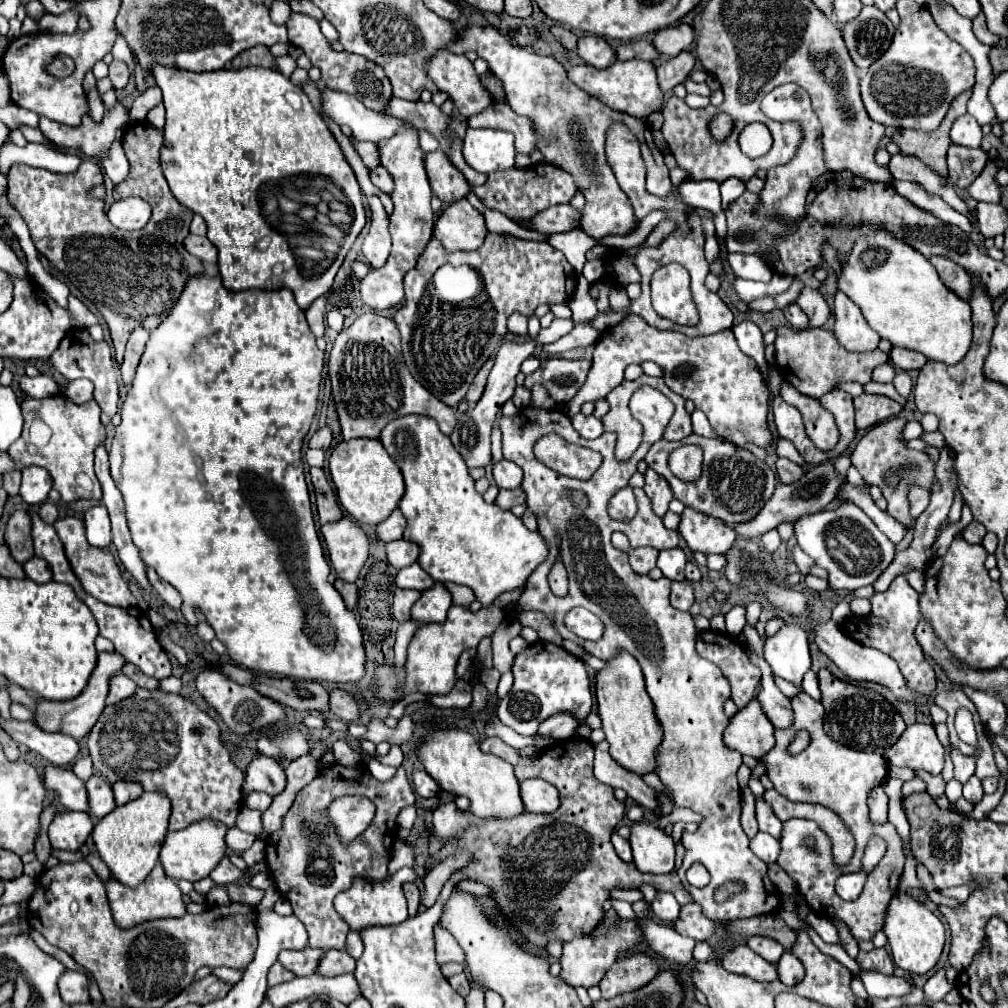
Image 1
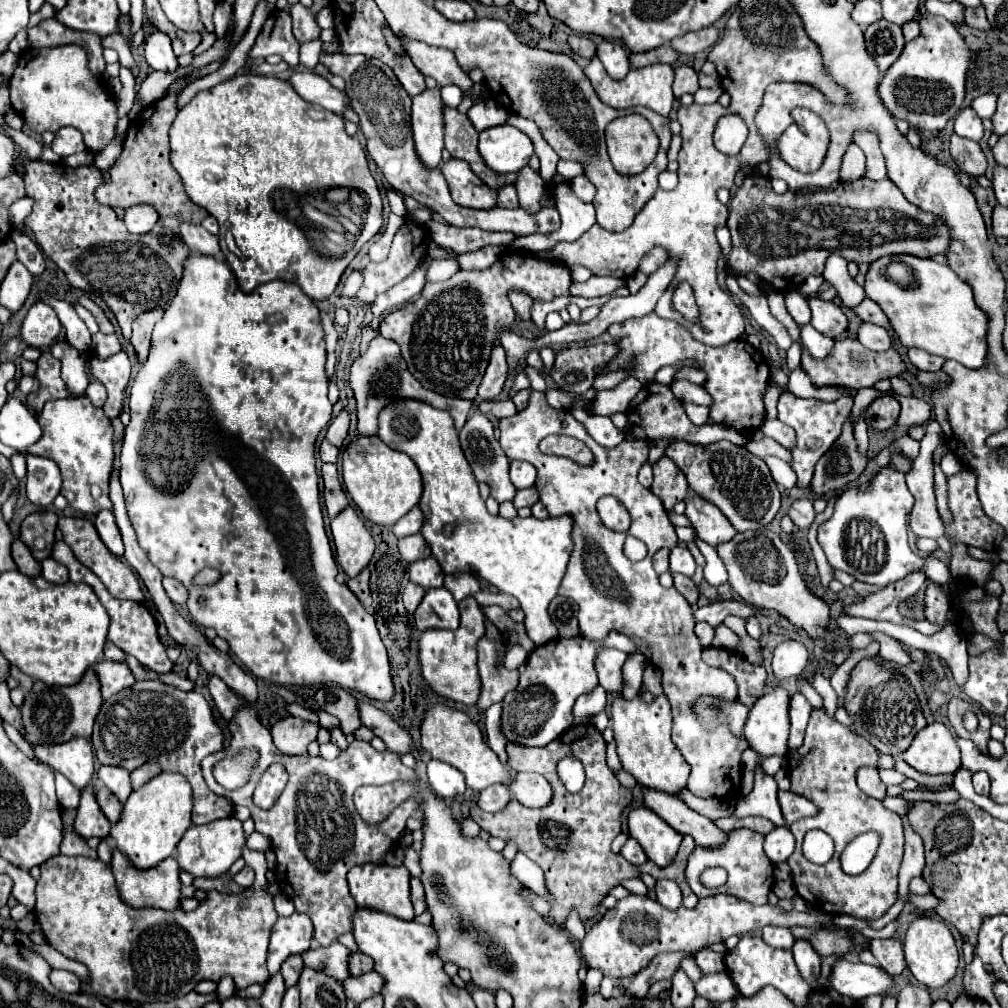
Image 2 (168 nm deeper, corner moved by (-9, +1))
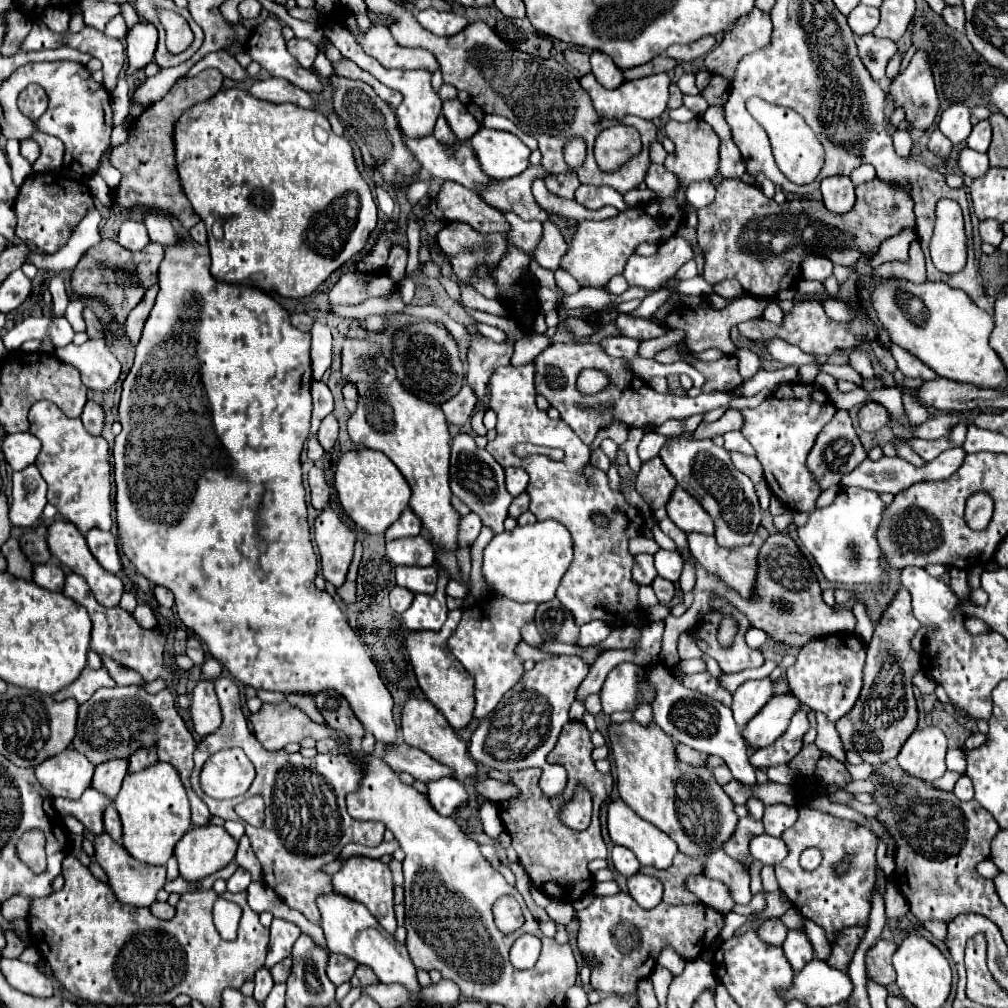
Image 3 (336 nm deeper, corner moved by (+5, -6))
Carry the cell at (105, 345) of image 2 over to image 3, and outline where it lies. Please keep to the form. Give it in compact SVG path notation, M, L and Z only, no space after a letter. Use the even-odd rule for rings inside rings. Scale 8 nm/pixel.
M88 339L84 345L66 345L66 347L62 347L62 349L56 349L56 357L58 359L62 359L64 363L70 363L70 365L74 365L78 371L80 371L80 375L82 375L82 383L88 387L88 389L92 389L92 391L100 391L100 393L104 393L104 391L108 391L116 381L118 381L118 377L120 377L120 363L118 363L118 359L110 353L110 349L106 347L106 343L104 343L104 339Z

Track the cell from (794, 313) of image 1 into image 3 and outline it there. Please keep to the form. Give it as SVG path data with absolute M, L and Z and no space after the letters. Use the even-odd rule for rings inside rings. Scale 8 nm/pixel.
M770 301L768 305L766 305L766 309L764 309L764 319L768 319L768 321L772 321L772 323L776 323L776 325L780 325L782 323L782 317L784 317L784 313L782 313L782 309L774 303L774 301Z

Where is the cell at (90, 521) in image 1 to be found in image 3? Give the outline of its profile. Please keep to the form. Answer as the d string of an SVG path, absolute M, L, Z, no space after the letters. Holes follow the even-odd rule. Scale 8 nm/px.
M92 529L86 535L88 547L92 555L98 559L98 563L110 571L110 573L120 573L122 571L122 561L118 555L118 539L112 531L100 531Z

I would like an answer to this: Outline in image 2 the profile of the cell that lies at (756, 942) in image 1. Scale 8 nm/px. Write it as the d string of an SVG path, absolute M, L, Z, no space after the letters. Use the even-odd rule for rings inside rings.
M766 926L762 930L762 938L764 942L768 942L774 948L782 948L782 950L790 950L794 944L794 938L790 934L788 928L778 928L778 926Z

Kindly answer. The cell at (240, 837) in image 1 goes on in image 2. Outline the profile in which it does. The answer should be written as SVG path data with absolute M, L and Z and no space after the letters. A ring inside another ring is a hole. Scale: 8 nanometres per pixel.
M242 848L242 857L255 872L254 886L242 894L220 894L208 892L208 898L200 902L194 912L174 910L164 912L156 908L130 908L126 906L114 884L110 866L92 858L66 858L54 856L44 862L38 886L36 886L36 906L34 914L42 932L52 948L64 956L86 964L92 972L92 990L98 998L104 1000L124 1000L124 1002L168 1002L172 998L182 998L200 980L218 982L222 974L230 974L236 982L236 988L246 988L250 984L262 984L268 980L266 970L266 952L270 928L276 922L278 914L274 910L272 896L266 894L267 861L263 852Z

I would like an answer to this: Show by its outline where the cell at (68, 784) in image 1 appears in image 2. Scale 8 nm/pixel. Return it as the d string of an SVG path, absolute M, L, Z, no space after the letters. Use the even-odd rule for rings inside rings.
M100 788L96 790L96 802L100 806L100 810L104 812L104 816L114 824L118 818L120 818L120 812L122 812L122 804L118 802L118 798L112 796L112 792L108 788Z

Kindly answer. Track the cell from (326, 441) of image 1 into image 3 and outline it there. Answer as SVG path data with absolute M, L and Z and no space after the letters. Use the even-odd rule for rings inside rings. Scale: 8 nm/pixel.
M328 415L328 417L322 421L320 431L318 431L316 437L318 437L320 445L322 445L326 451L330 451L330 449L334 447L336 439L338 439L338 421L336 421L334 415Z

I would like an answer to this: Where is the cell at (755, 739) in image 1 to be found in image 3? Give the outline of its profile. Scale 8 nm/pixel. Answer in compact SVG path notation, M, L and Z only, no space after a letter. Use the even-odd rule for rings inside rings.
M774 695L764 709L756 717L748 721L748 725L742 731L744 741L754 747L762 749L772 745L790 725L790 717L800 709L800 701L792 695Z

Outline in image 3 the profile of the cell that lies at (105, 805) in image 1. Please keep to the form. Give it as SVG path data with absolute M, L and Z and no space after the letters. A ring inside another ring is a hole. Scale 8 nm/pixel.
M120 757L110 759L96 767L92 785L96 789L102 789L102 793L108 795L110 799L114 799L120 791L120 785L122 785L122 779L126 777L126 773L128 773L128 759L120 759Z

